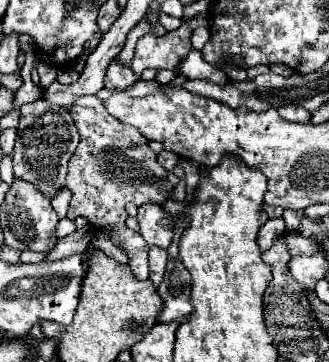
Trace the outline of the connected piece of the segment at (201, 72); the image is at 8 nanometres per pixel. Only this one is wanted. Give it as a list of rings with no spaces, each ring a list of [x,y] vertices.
[[[191,49],[187,57],[181,59],[181,63],[177,65],[177,75],[185,75],[187,79],[209,79],[209,81],[225,81],[225,73],[215,67],[209,65],[201,51]]]

